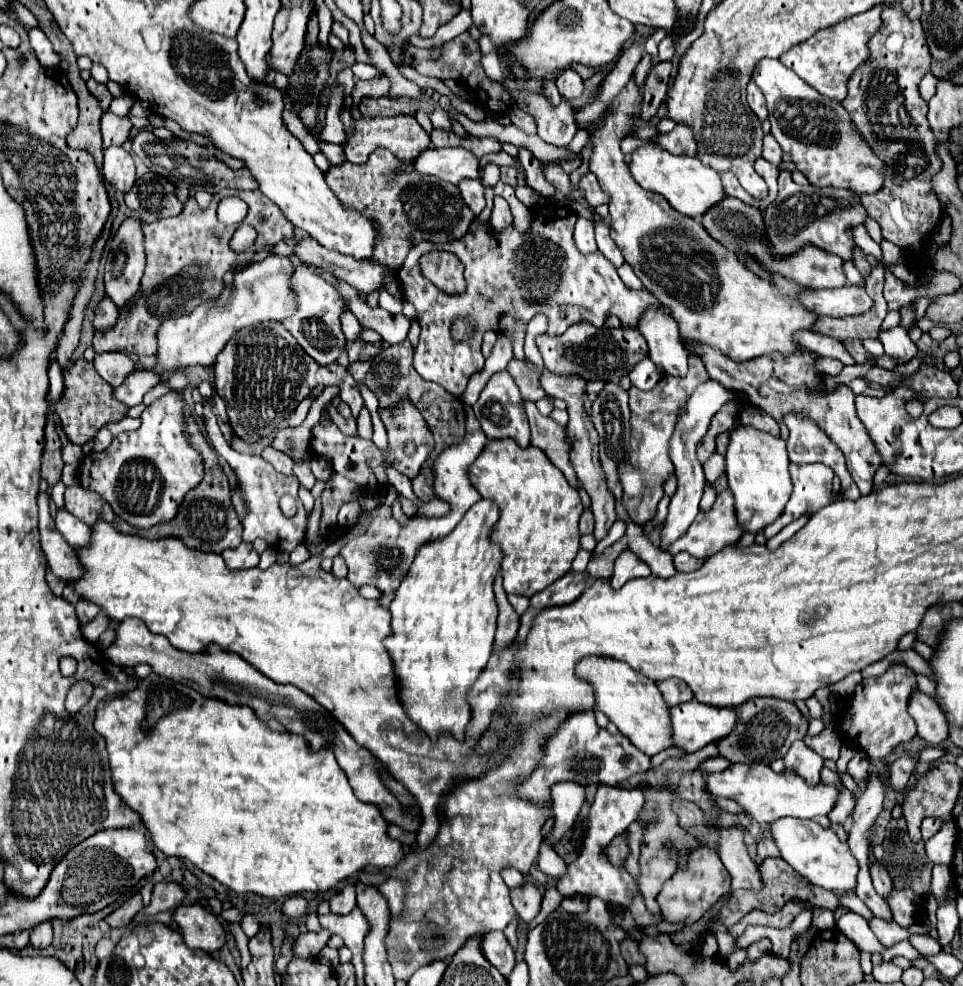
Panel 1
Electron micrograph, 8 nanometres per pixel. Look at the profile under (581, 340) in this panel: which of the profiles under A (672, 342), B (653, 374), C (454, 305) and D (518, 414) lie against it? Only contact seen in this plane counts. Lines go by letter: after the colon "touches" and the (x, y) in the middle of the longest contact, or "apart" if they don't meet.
A: touches (646, 341)
B: touches (636, 364)
C: touches (573, 324)
D: apart

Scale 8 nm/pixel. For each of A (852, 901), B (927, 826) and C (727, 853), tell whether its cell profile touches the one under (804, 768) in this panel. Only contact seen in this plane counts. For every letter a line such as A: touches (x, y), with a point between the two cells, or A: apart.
A: apart
B: apart
C: apart

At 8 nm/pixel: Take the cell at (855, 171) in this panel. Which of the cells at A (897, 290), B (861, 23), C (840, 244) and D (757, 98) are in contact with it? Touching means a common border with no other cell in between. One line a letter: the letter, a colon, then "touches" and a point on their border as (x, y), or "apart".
A: apart
B: touches (806, 83)
C: touches (840, 188)
D: touches (763, 95)

